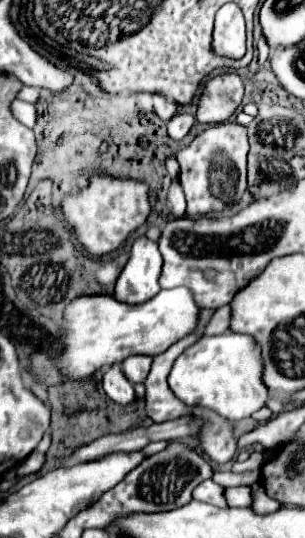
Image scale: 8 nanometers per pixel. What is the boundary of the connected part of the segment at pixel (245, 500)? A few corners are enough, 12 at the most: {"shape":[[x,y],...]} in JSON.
{"shape":[[226,488],[230,506],[252,506],[252,488]]}

